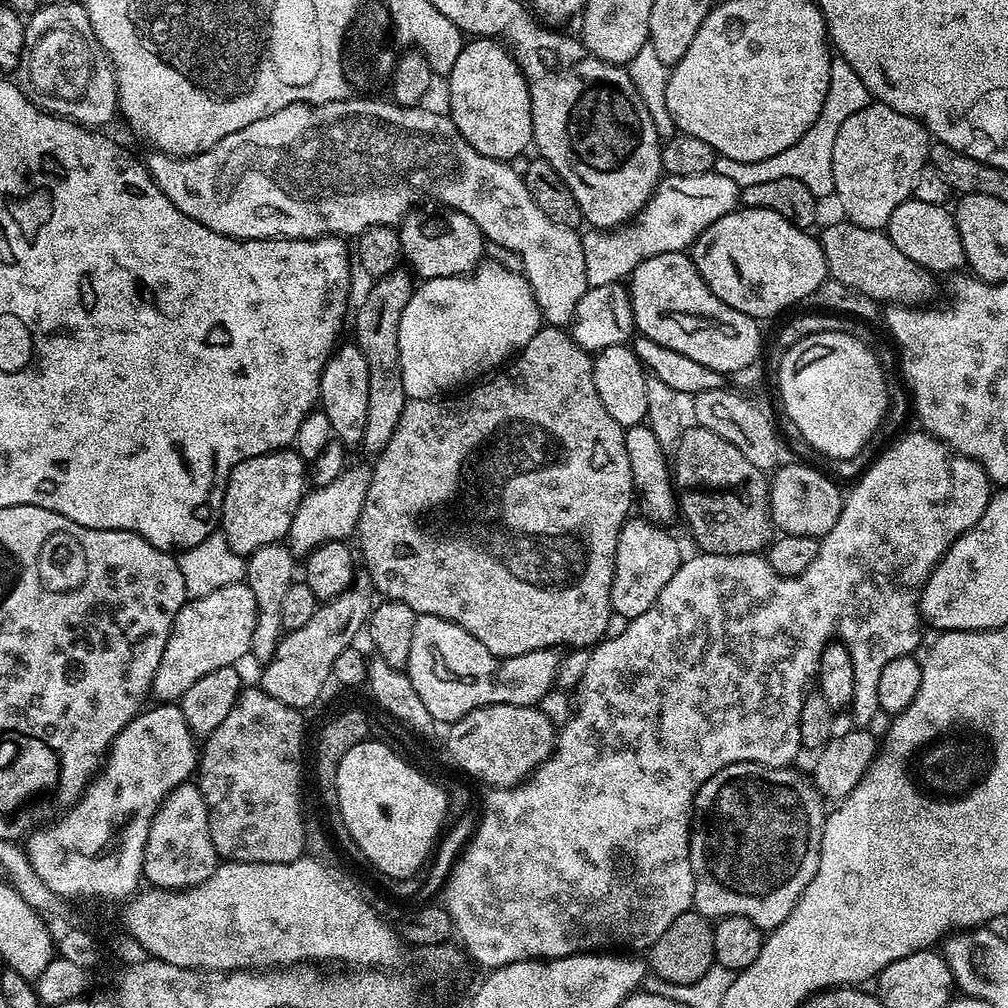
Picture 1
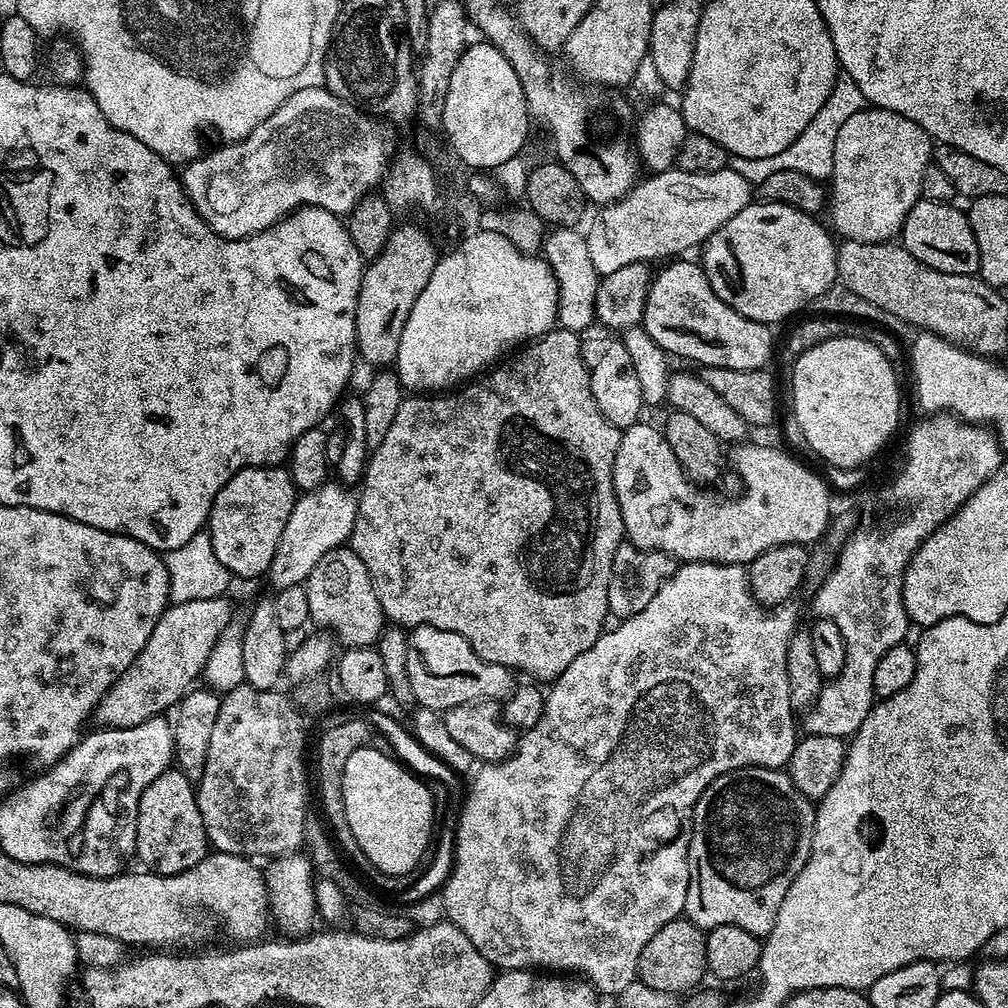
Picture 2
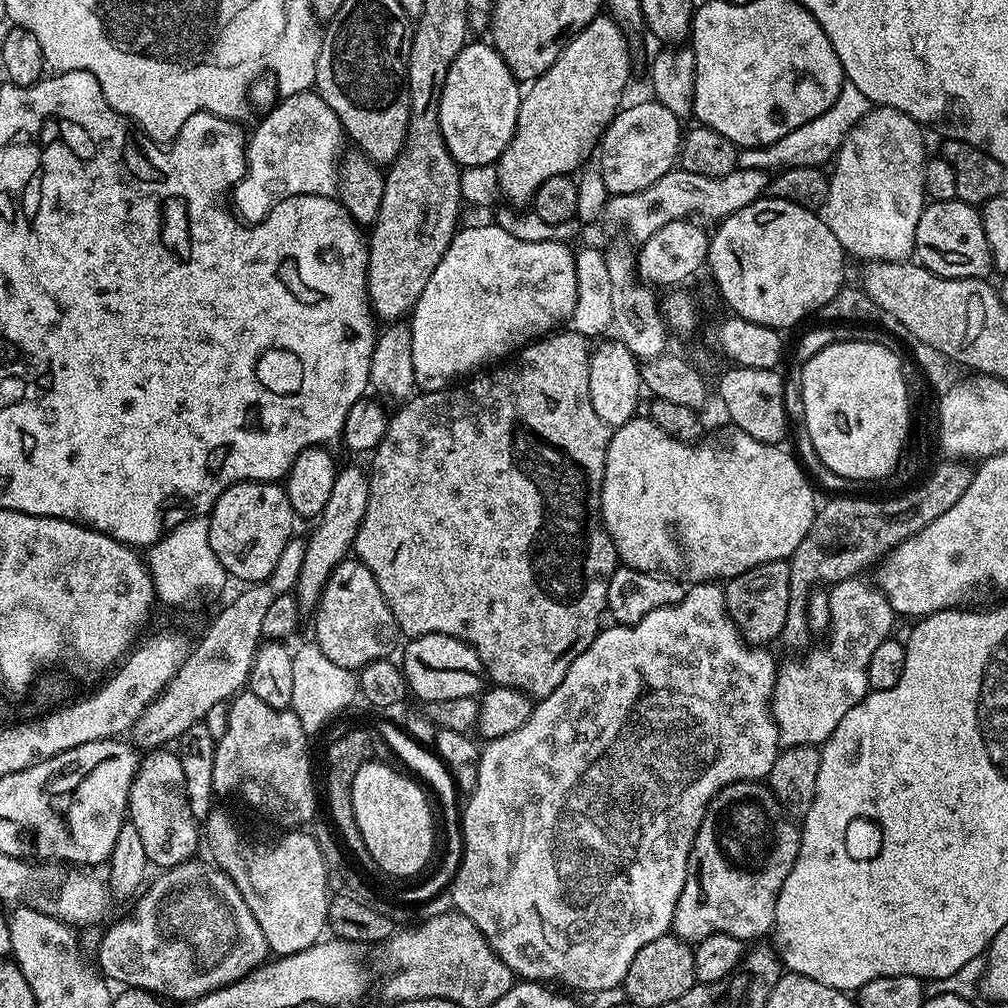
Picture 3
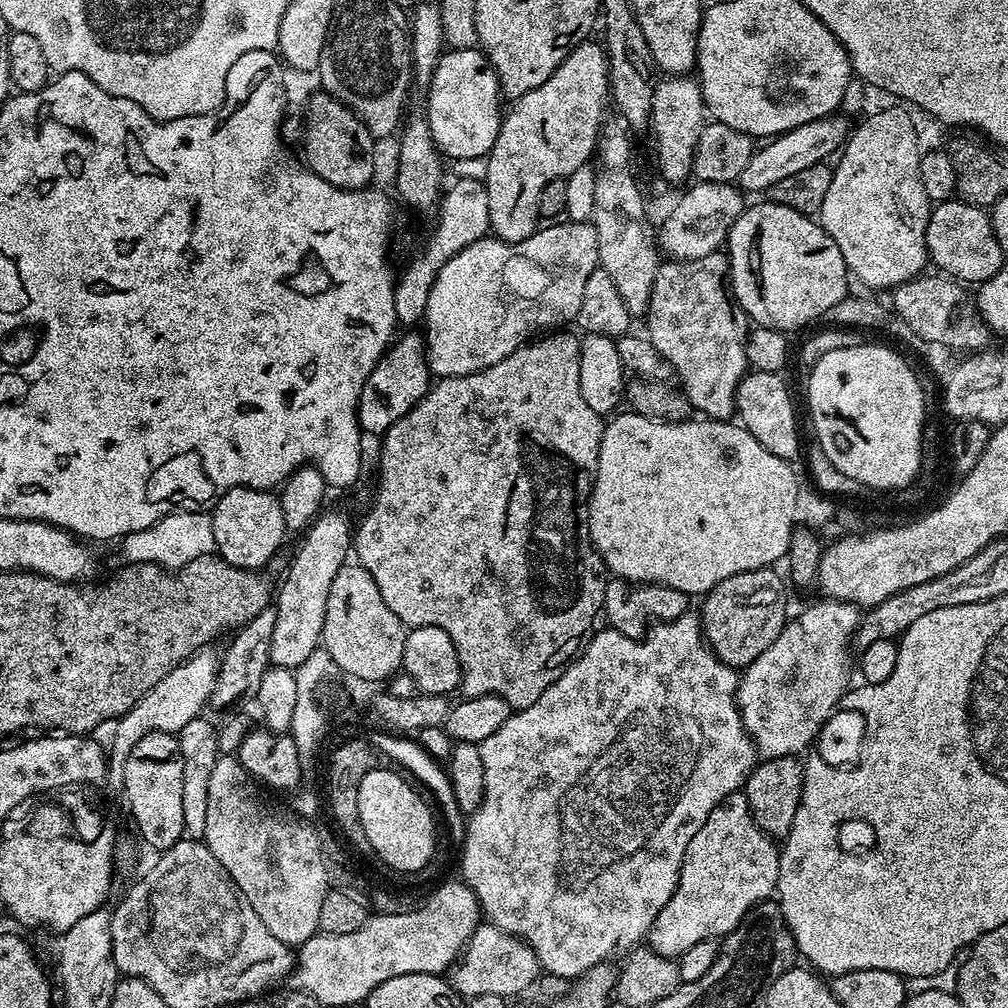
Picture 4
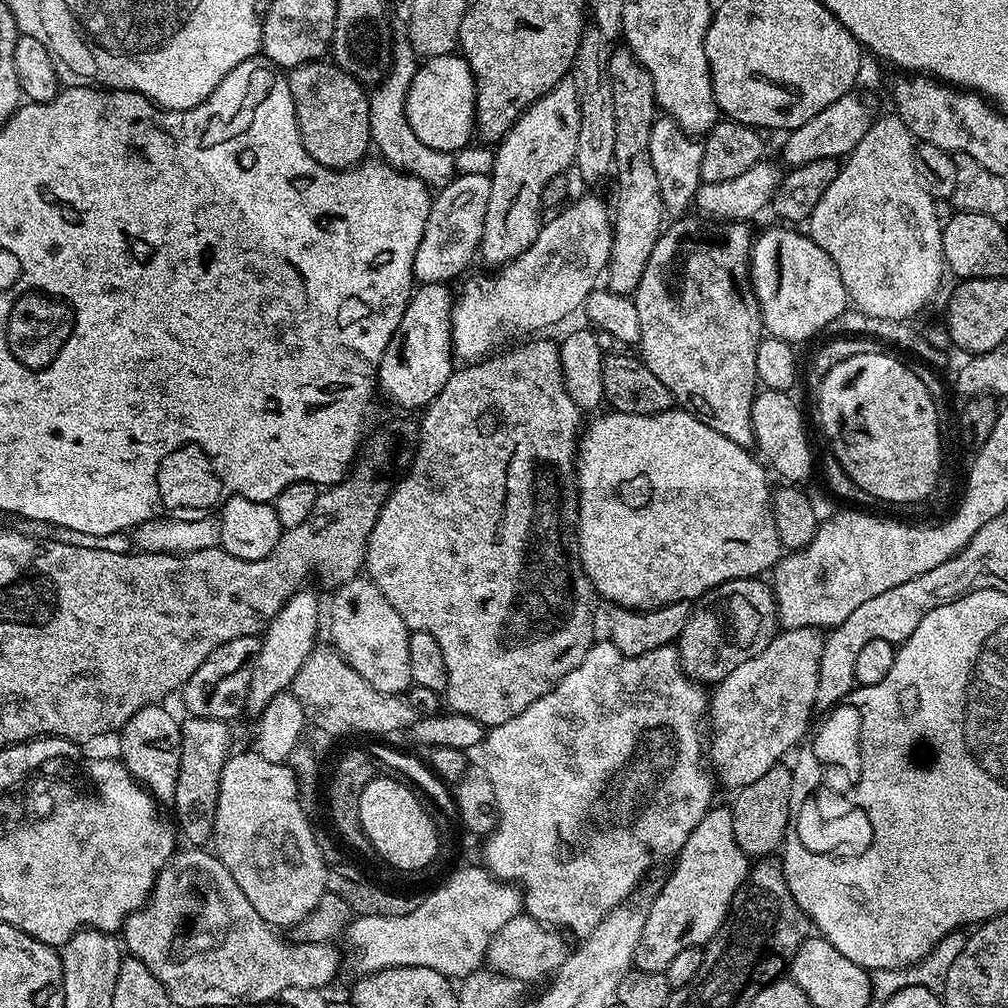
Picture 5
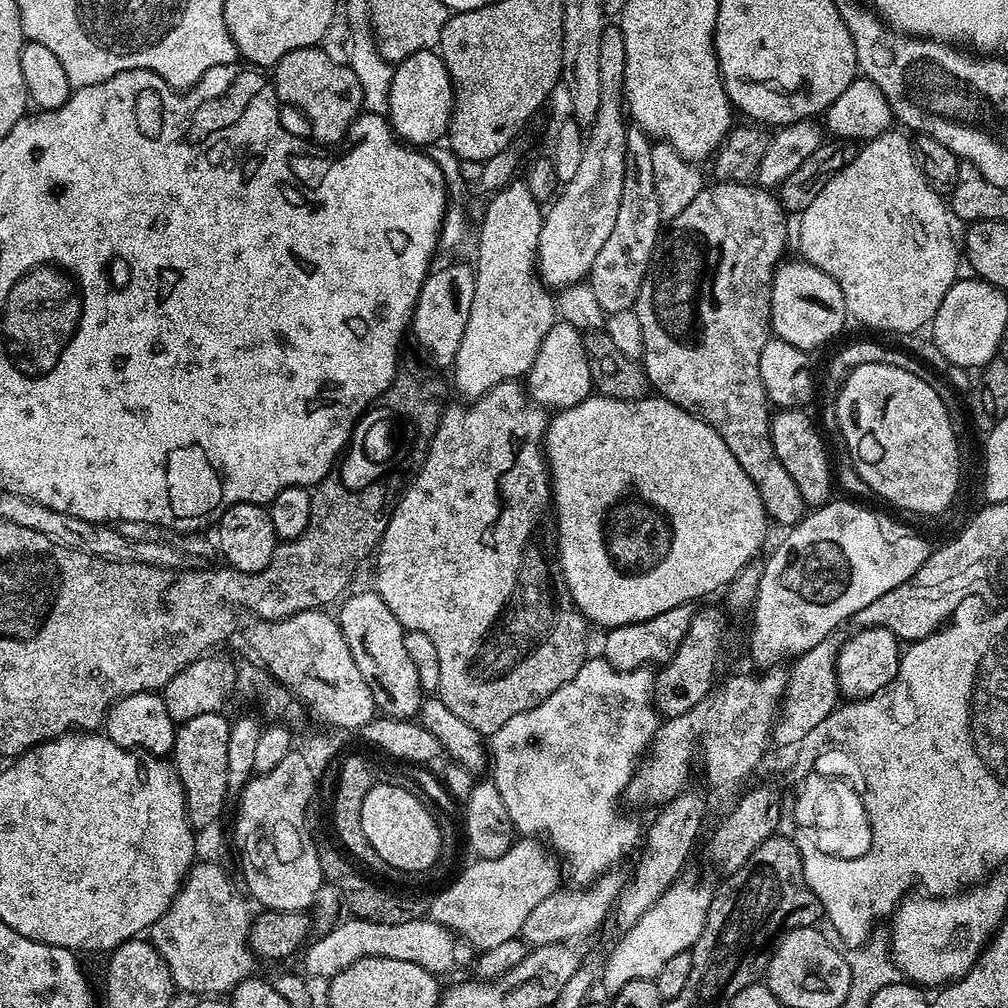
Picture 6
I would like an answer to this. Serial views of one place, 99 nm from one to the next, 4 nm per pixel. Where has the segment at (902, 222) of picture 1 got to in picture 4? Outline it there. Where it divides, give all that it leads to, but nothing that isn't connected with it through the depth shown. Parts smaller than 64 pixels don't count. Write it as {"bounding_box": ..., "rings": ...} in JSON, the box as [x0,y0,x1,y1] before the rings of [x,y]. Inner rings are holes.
{"bounding_box":[926,198,1006,286],"rings":[[[959,198],[941,200],[929,211],[926,244],[931,263],[933,265],[936,263],[940,267],[937,269],[941,273],[947,274],[957,281],[967,282],[972,286],[979,286],[994,274],[998,274],[1000,267],[1006,263],[1006,254],[1002,250],[1002,246],[998,244],[998,238],[994,234],[991,215],[983,207],[966,204]]]}

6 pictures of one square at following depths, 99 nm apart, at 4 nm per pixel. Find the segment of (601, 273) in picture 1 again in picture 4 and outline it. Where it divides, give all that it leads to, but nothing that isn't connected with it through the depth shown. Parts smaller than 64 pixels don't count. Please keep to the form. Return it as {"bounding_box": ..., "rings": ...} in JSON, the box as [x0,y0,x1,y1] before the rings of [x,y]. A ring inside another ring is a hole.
{"bounding_box":[738,114,850,193],"rings":[[[840,114],[824,116],[814,122],[806,122],[806,126],[798,126],[794,130],[782,133],[781,136],[773,136],[765,144],[753,153],[750,162],[744,168],[738,181],[739,187],[746,191],[765,193],[774,182],[789,174],[799,174],[806,170],[806,166],[827,161],[828,155],[839,153],[843,149],[849,135],[850,124],[843,120],[845,117]]]}

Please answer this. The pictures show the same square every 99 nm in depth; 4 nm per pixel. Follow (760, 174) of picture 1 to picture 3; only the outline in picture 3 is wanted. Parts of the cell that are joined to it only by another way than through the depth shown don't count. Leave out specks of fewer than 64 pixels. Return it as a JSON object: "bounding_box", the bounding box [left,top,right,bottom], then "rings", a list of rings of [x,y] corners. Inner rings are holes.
{"bounding_box":[738,82,874,170],"rings":[[[845,82],[842,90],[838,90],[838,98],[834,98],[834,106],[826,110],[826,114],[818,114],[818,118],[810,118],[806,126],[798,126],[798,130],[790,130],[778,142],[768,144],[765,148],[746,148],[739,153],[738,164],[741,168],[761,168],[765,170],[783,170],[810,166],[818,168],[828,163],[840,151],[842,142],[850,134],[850,130],[862,117],[872,111],[874,105],[868,101],[866,94],[858,90],[858,86]]]}

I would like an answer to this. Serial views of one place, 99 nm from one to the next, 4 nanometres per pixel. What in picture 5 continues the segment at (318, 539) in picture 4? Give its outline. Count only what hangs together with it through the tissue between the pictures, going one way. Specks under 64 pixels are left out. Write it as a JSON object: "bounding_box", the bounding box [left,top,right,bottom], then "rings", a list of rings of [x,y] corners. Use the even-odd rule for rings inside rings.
{"bounding_box":[247,587,322,718],"rings":[[[301,587],[288,601],[282,610],[268,623],[260,636],[260,649],[256,655],[256,661],[252,664],[250,674],[250,690],[248,691],[247,715],[258,718],[262,710],[266,710],[266,702],[274,698],[274,694],[287,692],[291,689],[298,670],[306,662],[306,658],[317,647],[316,631],[322,628],[322,608],[320,612],[320,600],[308,589]]]}

